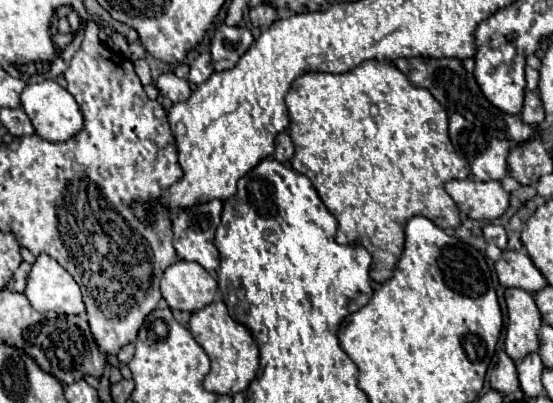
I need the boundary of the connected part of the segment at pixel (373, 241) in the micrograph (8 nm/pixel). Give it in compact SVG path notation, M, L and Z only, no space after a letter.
M367 60L361 66L357 66L355 70L343 72L343 74L329 74L329 72L309 72L299 76L293 84L291 90L285 96L285 104L287 104L287 112L289 112L289 136L295 144L295 156L291 160L293 170L297 170L299 174L307 176L311 180L311 184L315 186L319 198L323 200L323 204L327 206L327 210L337 218L339 228L337 228L337 236L335 242L337 244L361 244L371 256L373 256L373 268L385 268L385 270L393 270L403 254L403 244L405 244L405 222L411 216L427 216L433 224L437 224L439 228L447 230L447 228L457 228L461 224L459 218L459 208L457 204L451 200L451 196L443 190L447 180L453 178L467 178L469 176L469 166L465 160L461 160L457 156L457 152L451 146L451 140L447 136L447 112L443 110L443 106L431 96L431 92L427 92L425 88L415 88L407 76L403 76L403 72L399 72L399 68L391 62L379 62L379 60Z

